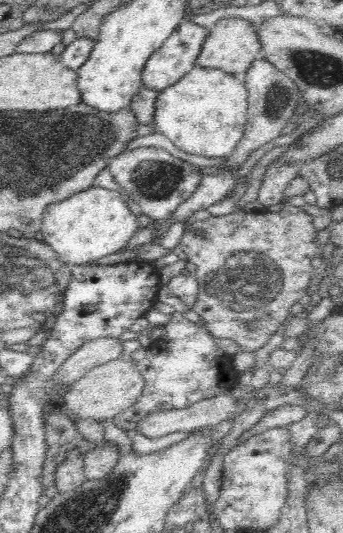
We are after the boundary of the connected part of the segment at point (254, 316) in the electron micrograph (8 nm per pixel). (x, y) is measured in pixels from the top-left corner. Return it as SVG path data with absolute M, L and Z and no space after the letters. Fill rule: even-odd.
M282 203L278 209L246 212L242 208L227 215L192 220L178 245L187 255L187 262L197 267L195 276L199 298L192 310L205 320L206 328L215 339L229 339L241 350L255 354L281 328L291 314L291 307L306 294L311 280L318 276L325 257L323 247L317 245L315 238L317 227L313 226L313 217L301 207L289 203ZM197 230L202 230L205 235L197 236ZM252 322L256 324L249 330Z

